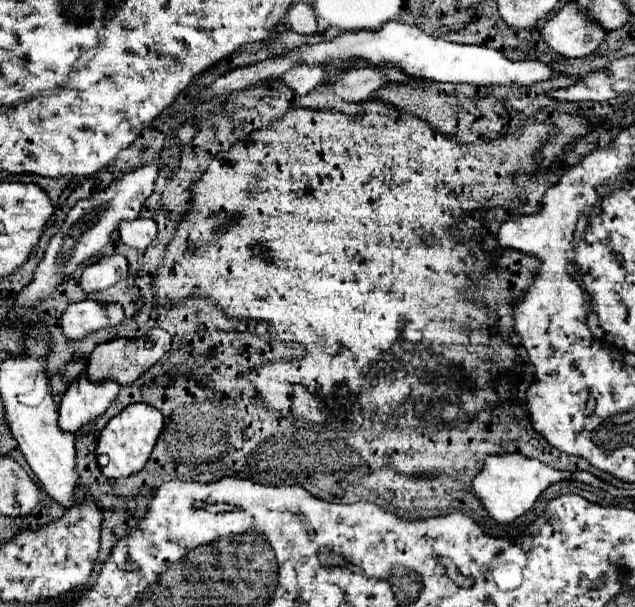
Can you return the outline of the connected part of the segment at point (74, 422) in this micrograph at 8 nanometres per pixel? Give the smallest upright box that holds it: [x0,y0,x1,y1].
[59,371,121,433]

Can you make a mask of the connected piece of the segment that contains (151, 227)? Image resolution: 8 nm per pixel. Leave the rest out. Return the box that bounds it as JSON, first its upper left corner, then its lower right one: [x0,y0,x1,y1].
[119,217,157,249]

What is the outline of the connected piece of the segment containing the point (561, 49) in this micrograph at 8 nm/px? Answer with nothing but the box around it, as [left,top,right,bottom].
[541,3,607,57]

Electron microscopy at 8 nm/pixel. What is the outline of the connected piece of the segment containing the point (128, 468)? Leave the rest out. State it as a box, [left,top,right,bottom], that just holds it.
[97,403,163,479]

